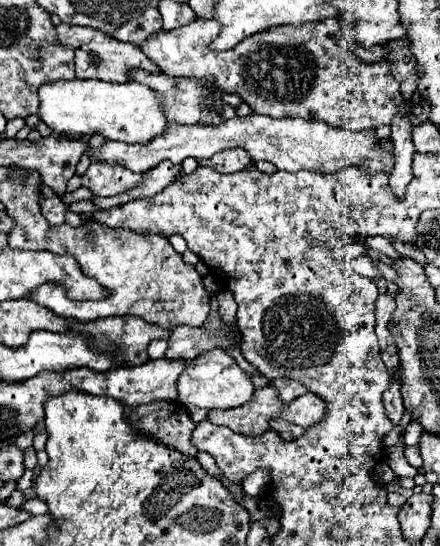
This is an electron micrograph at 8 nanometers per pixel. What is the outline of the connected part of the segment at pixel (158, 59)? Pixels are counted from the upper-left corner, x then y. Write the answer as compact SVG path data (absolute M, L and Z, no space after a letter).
M337 18L271 28L271 32L249 36L231 52L209 50L209 42L217 34L219 24L215 20L193 20L175 30L151 34L139 48L167 76L211 76L221 92L239 94L255 114L269 118L319 120L357 132L391 124L399 112L413 110L413 102L403 102L399 96L399 82L393 80L387 60L367 64L337 44L343 38Z

